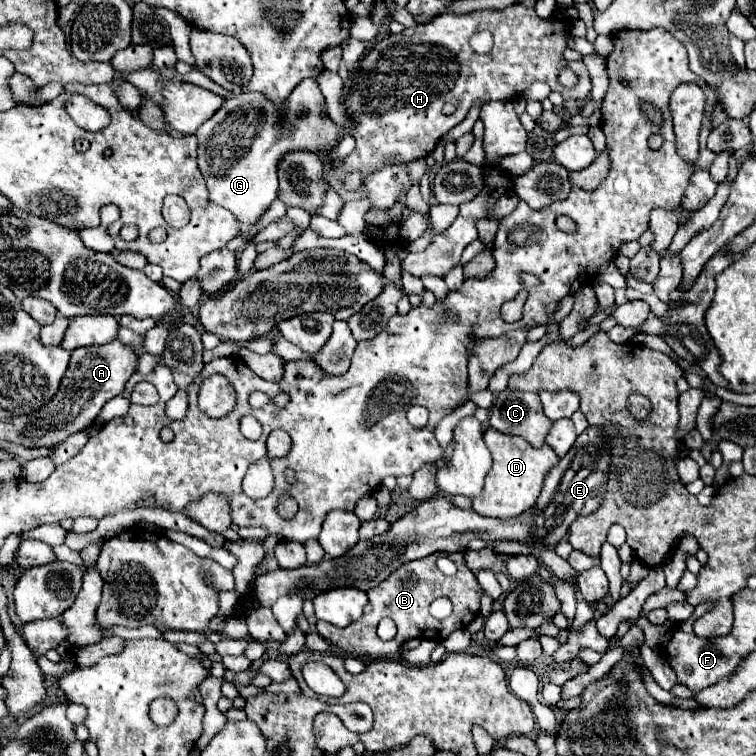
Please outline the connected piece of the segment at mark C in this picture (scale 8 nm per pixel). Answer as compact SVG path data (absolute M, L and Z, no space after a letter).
M504 390L494 396L490 410L490 426L508 436L520 436L540 448L552 422L544 416L536 392Z

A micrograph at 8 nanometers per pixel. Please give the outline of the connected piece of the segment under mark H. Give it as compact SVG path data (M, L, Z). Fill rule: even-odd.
M512 4L502 10L474 10L468 14L446 12L436 16L428 24L406 28L400 34L390 34L384 40L374 42L372 50L362 58L354 84L348 96L344 98L348 116L356 122L356 128L352 132L356 140L356 148L348 158L344 158L344 166L336 170L328 170L326 174L328 184L336 188L336 192L344 200L366 196L366 194L360 194L360 190L348 190L342 182L342 176L350 172L360 172L366 178L368 174L386 166L388 160L390 164L398 164L398 162L426 158L436 148L442 134L446 134L450 128L454 128L456 124L464 120L464 116L468 114L468 110L472 108L476 100L482 100L482 102L514 100L514 96L520 98L534 82L548 84L552 91L559 92L564 97L564 101L586 100L590 94L590 76L584 62L568 62L564 58L564 50L568 48L570 28L572 28L572 20L568 18L568 30L566 30L564 10L562 14L556 12L550 18L540 18L534 8L528 8L524 4ZM482 30L488 30L494 36L494 46L488 54L476 54L470 46L470 38ZM564 66L570 66L580 76L578 88L569 91L558 84L556 80L558 70ZM450 100L458 100L458 108L454 114L444 114L442 108Z

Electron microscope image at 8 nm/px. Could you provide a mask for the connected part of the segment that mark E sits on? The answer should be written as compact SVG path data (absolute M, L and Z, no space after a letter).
M586 428L574 442L572 450L552 468L544 480L542 494L532 510L516 518L484 518L474 510L460 510L452 506L442 496L430 498L422 502L412 512L404 514L396 520L386 534L380 538L360 540L354 548L338 558L324 558L318 564L308 564L294 570L274 570L258 576L254 580L256 594L262 606L272 606L280 596L298 594L304 600L314 600L318 594L334 590L334 588L358 588L370 590L384 582L394 570L402 564L424 558L434 552L464 552L466 544L472 538L482 540L520 540L532 546L554 546L566 538L568 526L584 514L590 514L600 504L600 494L604 492L604 478L608 474L608 446L604 446L604 438L600 438L600 430Z

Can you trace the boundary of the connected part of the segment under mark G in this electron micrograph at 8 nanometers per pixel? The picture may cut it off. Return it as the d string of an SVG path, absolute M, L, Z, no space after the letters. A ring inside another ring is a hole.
M316 78L302 80L292 94L286 98L284 108L280 110L274 102L260 92L240 92L224 102L224 106L212 116L212 120L204 122L198 136L198 166L210 190L210 200L228 208L236 218L240 218L240 234L254 234L256 220L268 210L268 206L278 196L278 164L280 160L294 150L308 150L314 154L328 154L342 138L344 130L332 122L332 118L322 116L324 96L320 92Z

